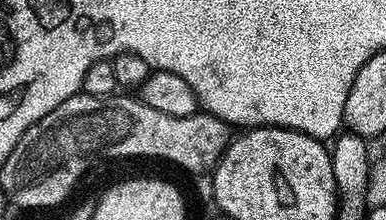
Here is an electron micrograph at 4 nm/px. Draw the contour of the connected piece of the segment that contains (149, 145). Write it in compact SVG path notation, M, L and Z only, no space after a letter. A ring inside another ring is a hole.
M145 103L139 108L139 116L143 116L143 158L156 156L187 172L210 173L229 143L229 125L218 116L196 114L173 118L169 114L161 114L161 110L153 110Z

